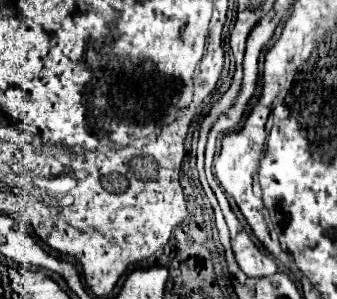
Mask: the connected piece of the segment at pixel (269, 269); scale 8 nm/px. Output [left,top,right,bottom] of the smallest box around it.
[214,187,278,277]

